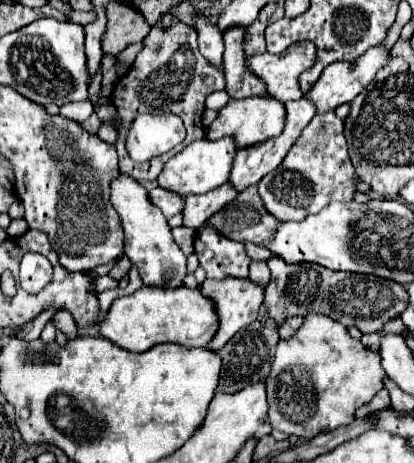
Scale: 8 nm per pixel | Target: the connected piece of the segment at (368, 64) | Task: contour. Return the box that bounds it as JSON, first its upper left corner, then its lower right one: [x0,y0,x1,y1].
[303,44,389,114]

